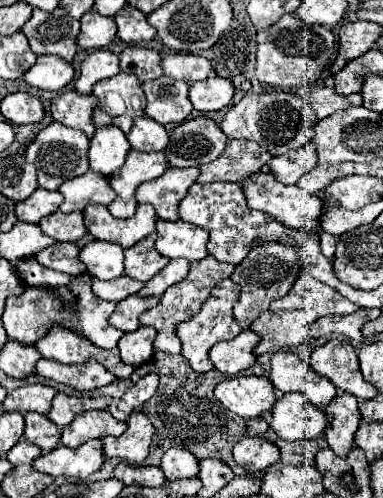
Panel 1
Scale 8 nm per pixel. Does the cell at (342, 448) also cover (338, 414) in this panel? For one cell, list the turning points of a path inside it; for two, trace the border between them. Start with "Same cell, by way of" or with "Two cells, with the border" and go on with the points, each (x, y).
Same cell, by way of (344, 431)

